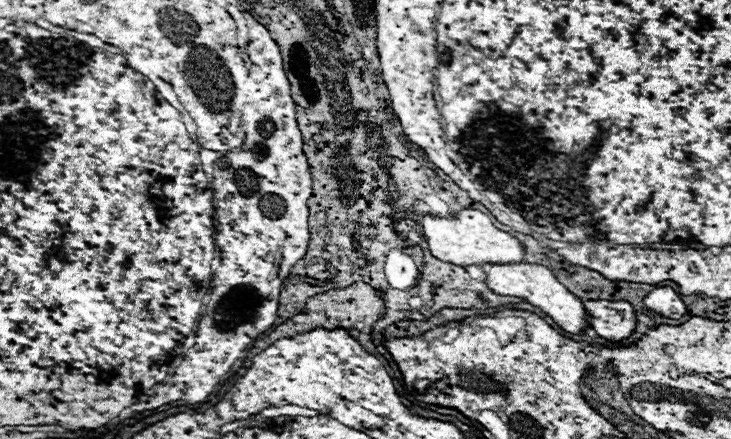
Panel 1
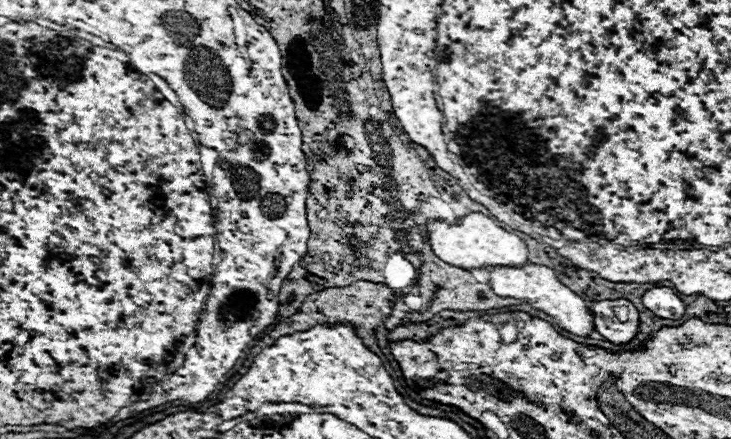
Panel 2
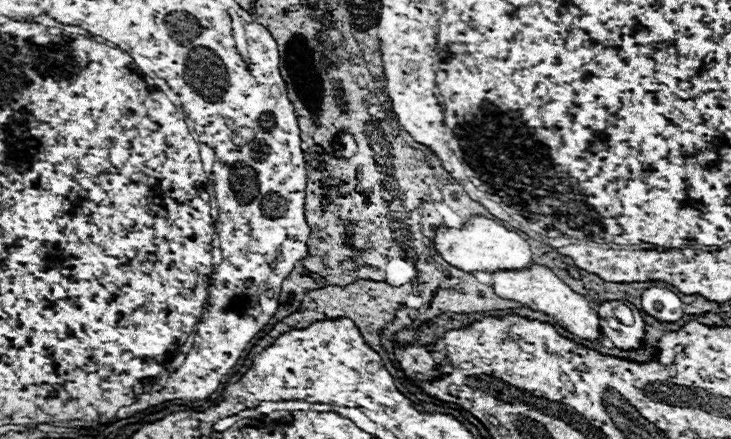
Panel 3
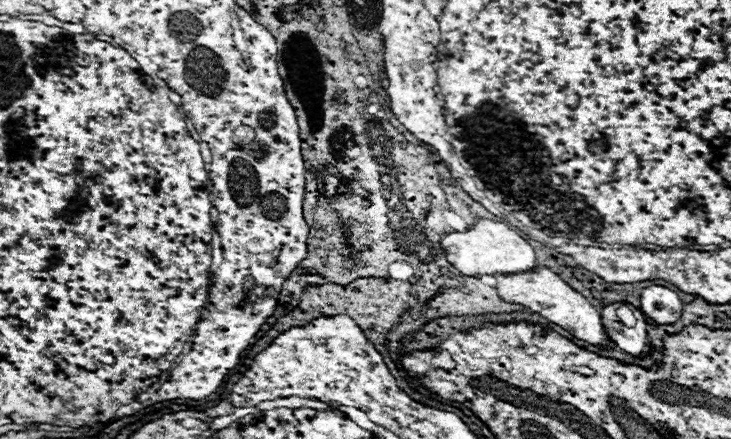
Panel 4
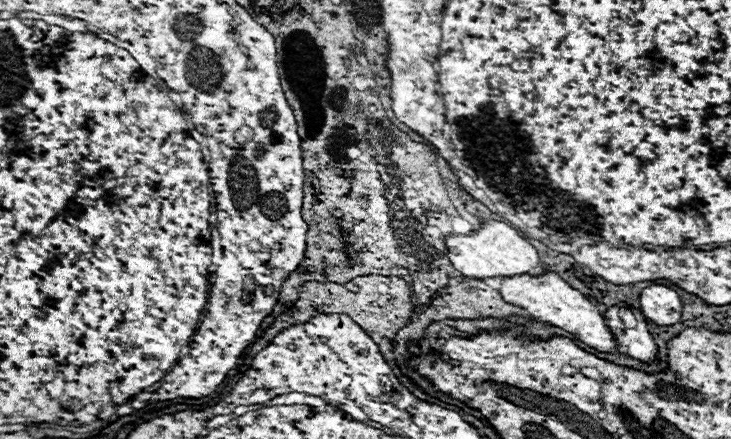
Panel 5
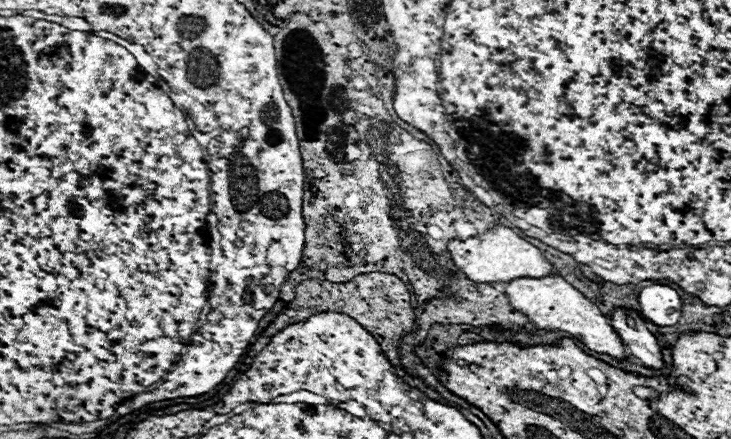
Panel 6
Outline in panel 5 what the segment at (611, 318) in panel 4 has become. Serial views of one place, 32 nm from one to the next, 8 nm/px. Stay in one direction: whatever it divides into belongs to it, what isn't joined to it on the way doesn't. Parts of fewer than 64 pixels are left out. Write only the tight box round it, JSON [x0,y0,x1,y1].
[604,306,658,362]

